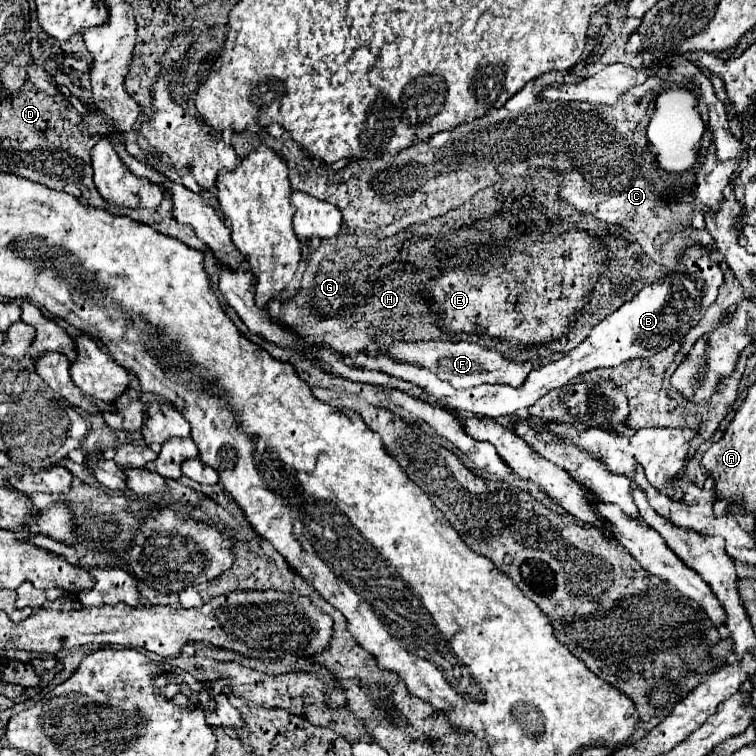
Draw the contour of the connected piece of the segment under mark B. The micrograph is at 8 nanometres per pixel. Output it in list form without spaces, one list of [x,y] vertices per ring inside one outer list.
[[[692,246],[684,252],[680,258],[680,264],[674,272],[668,274],[668,282],[656,282],[650,286],[644,286],[632,300],[624,302],[618,310],[614,310],[610,316],[606,316],[600,324],[592,328],[592,332],[580,342],[576,348],[566,352],[562,358],[552,360],[540,368],[534,368],[522,386],[512,388],[506,384],[480,384],[470,390],[456,390],[450,386],[450,382],[440,380],[434,376],[434,372],[414,366],[414,364],[400,364],[392,360],[390,356],[372,356],[368,352],[358,352],[354,356],[342,356],[342,362],[356,368],[386,372],[394,378],[402,378],[412,382],[414,386],[422,388],[426,394],[434,396],[434,404],[452,408],[456,412],[474,412],[478,416],[512,416],[516,412],[526,410],[532,406],[540,396],[550,392],[552,388],[568,384],[574,376],[604,368],[604,366],[618,366],[632,358],[648,358],[664,348],[668,348],[672,342],[678,342],[684,338],[684,334],[698,324],[704,310],[710,306],[710,302],[716,300],[718,288],[722,284],[722,270],[718,264],[714,264],[708,256],[708,252],[702,246]]]

